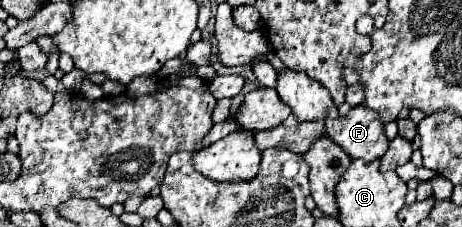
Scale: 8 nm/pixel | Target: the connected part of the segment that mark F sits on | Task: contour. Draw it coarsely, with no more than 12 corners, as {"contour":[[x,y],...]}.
{"contour":[[365,105],[327,119],[327,133],[353,161],[379,159],[389,145]]}

